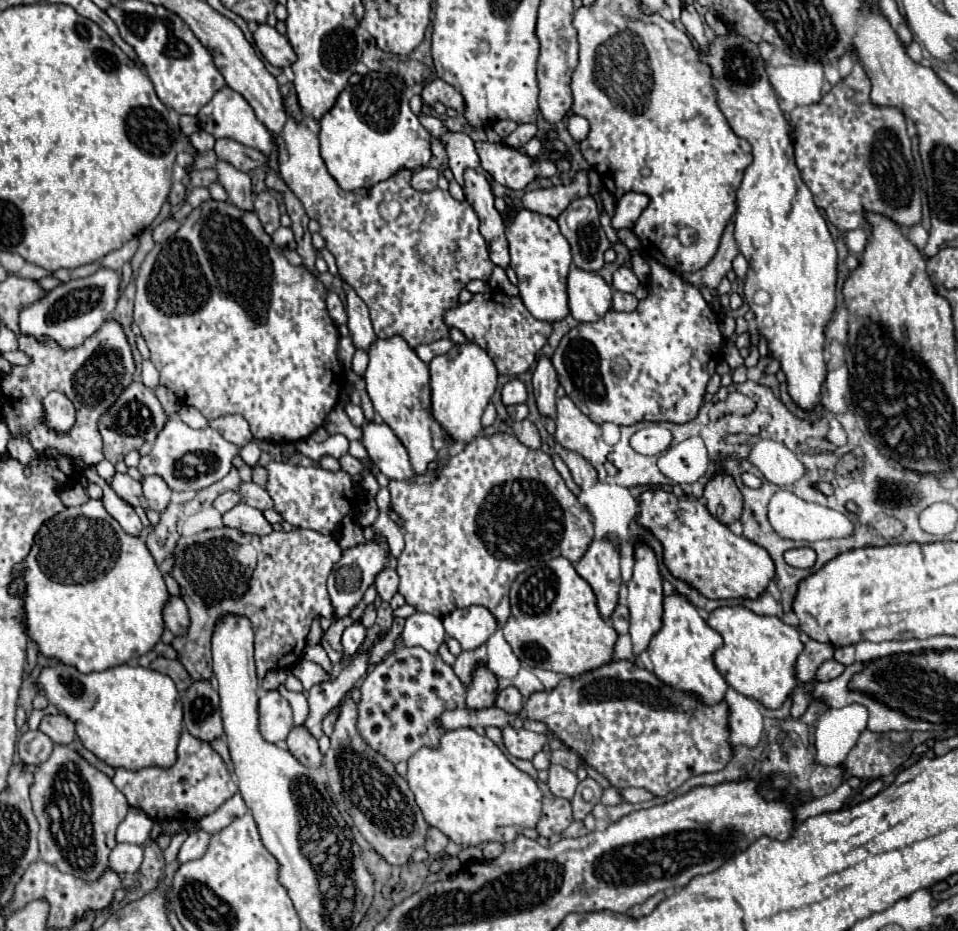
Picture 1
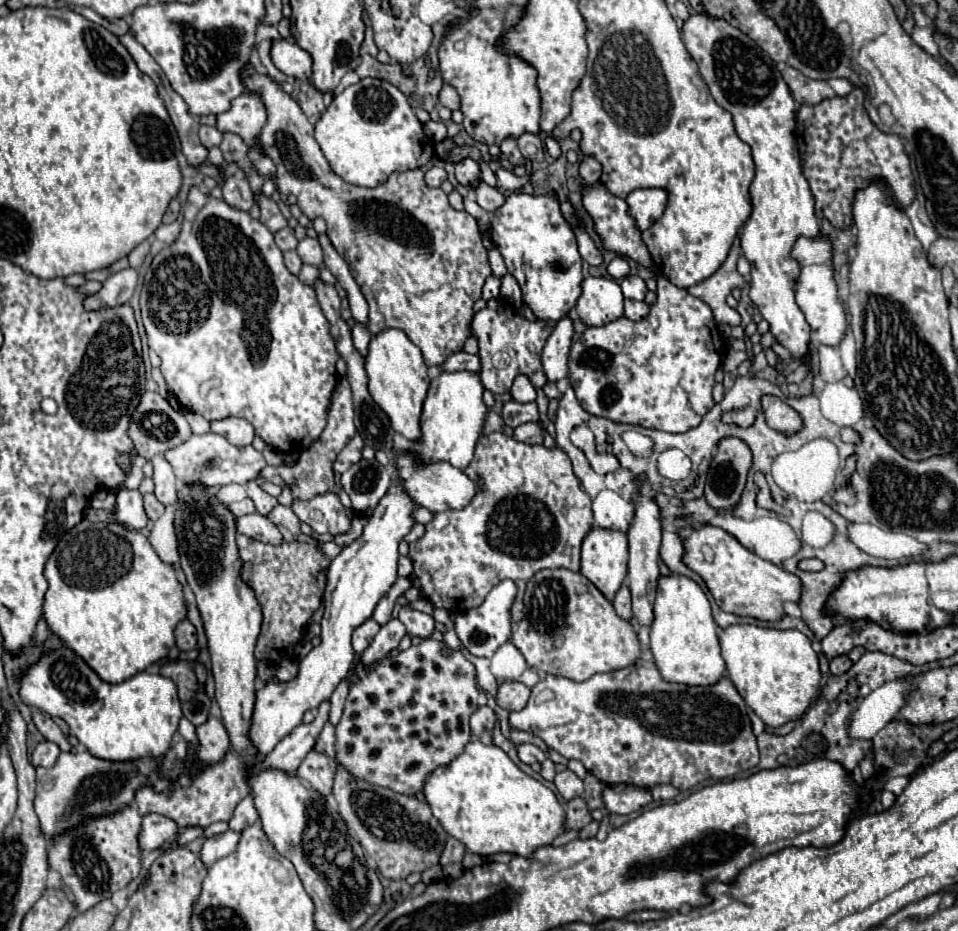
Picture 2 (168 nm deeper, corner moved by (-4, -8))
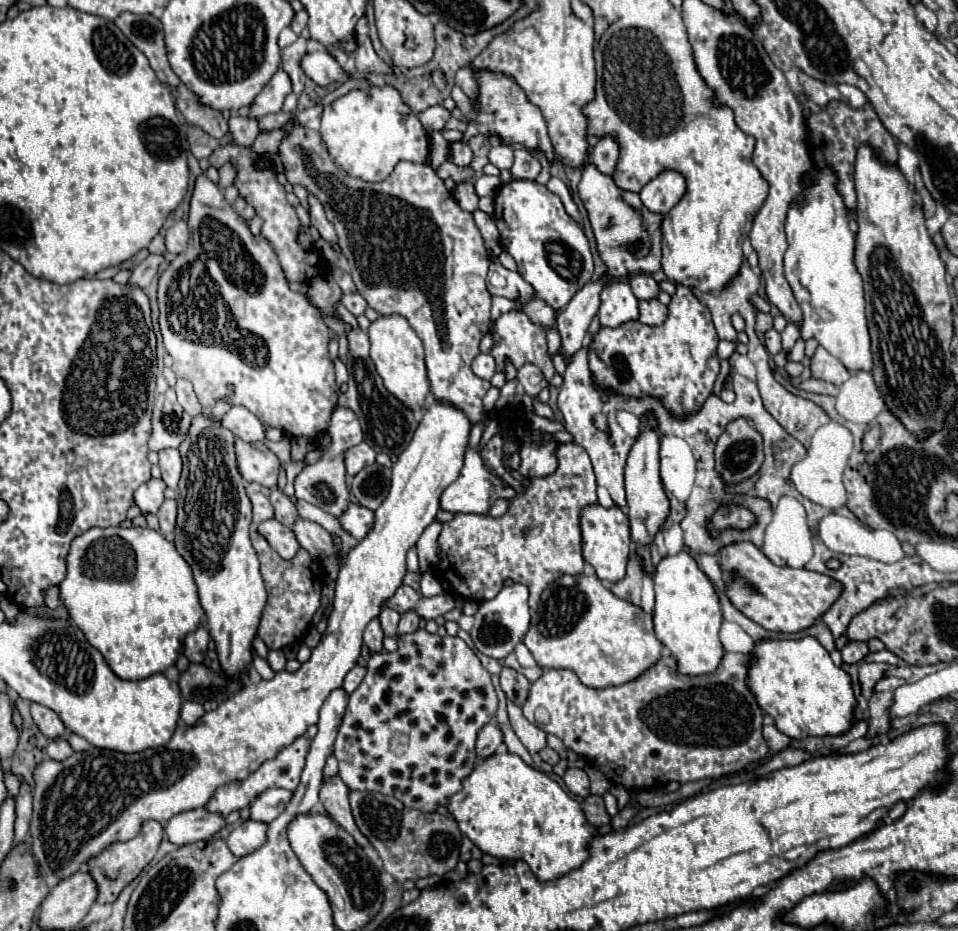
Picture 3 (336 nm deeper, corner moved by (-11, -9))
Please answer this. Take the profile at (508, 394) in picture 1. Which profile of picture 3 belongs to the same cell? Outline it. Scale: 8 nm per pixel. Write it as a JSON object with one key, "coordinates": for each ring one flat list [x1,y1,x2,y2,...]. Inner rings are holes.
{"coordinates":[[526,363,526,365,522,365,522,367,518,369,518,381,520,381,520,385,524,387,524,391,526,391,530,397,538,395,540,389,544,389,544,387,548,385,548,381,544,379,542,371,540,371,536,365,532,365,532,363]]}

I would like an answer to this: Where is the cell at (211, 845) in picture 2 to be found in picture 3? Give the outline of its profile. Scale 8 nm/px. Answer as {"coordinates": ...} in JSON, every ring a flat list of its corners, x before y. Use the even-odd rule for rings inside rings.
{"coordinates":[[248,819,228,835,226,843,236,857,244,857,266,843,266,829,268,829,268,823]]}

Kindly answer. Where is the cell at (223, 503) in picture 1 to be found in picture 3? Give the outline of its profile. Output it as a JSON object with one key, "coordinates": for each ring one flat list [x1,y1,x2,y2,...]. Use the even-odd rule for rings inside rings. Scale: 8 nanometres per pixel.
{"coordinates":[[252,493,250,501,254,505,254,523,262,523,266,519,274,519,274,507,270,499,262,493]]}

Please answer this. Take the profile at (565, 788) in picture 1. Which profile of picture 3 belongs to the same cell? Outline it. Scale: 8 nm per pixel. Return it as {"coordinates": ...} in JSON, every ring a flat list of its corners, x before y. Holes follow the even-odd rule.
{"coordinates":[[570,767,566,771,566,775,564,775,564,783,574,795,580,795,580,797,588,797,590,795,590,781,588,781,588,775,582,769]]}

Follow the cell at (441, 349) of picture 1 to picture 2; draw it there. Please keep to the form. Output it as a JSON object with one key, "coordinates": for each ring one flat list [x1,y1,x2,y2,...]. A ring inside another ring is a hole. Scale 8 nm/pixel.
{"coordinates":[[463,350,451,354,441,366,439,370,443,372,455,372,455,370,475,370,479,372,481,370,481,364,479,364,479,356,473,356,473,354,467,354]]}

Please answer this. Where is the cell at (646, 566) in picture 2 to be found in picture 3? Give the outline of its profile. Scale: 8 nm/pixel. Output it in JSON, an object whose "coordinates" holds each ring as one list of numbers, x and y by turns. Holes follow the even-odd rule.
{"coordinates":[[644,415,640,417,640,433,630,449,628,461,626,461,626,499,628,499,628,519,630,519,630,529,632,529,632,539,638,547,638,543,646,543,646,571,652,571,652,563,650,563,650,543,654,539,654,535,662,529,670,505,668,505,668,497,664,493,662,487,662,479,660,479,660,459,658,459,658,451,660,451,660,433,656,429,656,419,652,415]]}

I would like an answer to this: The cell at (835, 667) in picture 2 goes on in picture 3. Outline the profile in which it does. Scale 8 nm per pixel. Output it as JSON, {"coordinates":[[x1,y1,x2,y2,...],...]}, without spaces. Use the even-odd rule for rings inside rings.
{"coordinates":[[848,641,844,649,840,651,844,663,858,663,868,655,868,643,866,641]]}

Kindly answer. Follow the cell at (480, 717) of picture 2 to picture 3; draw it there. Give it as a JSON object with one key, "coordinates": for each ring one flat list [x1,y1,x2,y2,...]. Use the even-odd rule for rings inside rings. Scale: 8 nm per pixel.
{"coordinates":[[488,723,486,727,482,727,482,731,478,733,478,741,476,741,476,755,478,759,486,759,490,755,496,753,496,749,502,743,502,731,498,729,498,725]]}

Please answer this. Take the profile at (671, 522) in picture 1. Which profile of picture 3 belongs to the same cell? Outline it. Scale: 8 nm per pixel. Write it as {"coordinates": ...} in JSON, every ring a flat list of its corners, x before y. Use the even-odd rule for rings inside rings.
{"coordinates":[[746,541,724,547,720,557,720,567,728,583,726,595,730,597,732,605,768,631,798,633,812,627,836,603,844,589,840,581,828,575,808,569,778,567,756,545],[750,585,754,585,756,591,752,591]]}

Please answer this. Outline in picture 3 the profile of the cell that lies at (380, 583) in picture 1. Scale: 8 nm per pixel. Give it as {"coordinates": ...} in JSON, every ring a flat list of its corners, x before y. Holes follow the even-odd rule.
{"coordinates":[[384,607,378,615,380,623,382,623,382,629,384,629,384,635,388,637,398,637,398,621,400,621,400,615,394,611,394,609,388,609]]}

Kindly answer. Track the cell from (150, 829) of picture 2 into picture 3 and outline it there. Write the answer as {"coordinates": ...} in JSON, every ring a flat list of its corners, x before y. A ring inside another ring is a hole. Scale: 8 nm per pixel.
{"coordinates":[[206,807,192,809,172,817,166,823,166,837,176,845,196,843,210,839,226,825,226,819,220,813,210,813]]}

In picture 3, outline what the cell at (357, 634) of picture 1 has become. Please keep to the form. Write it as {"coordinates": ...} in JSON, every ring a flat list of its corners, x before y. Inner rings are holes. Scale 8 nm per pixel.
{"coordinates":[[374,617,366,629,364,629,364,643,372,649,372,651,382,651,382,639,384,639,384,633,382,633,382,627,380,627,380,621,378,617]]}

